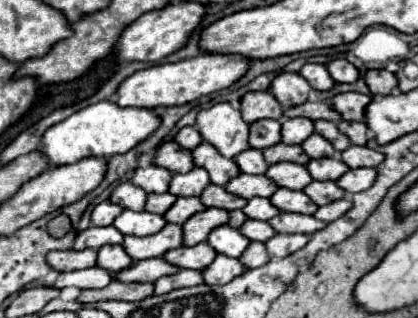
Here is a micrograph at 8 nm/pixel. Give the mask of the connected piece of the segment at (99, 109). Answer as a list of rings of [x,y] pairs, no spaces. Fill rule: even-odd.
[[[115,102],[91,104],[69,118],[49,126],[41,138],[41,154],[49,160],[49,166],[73,164],[89,156],[109,158],[115,154],[125,154],[143,142],[159,126],[159,116],[155,110],[147,108],[119,108]]]

